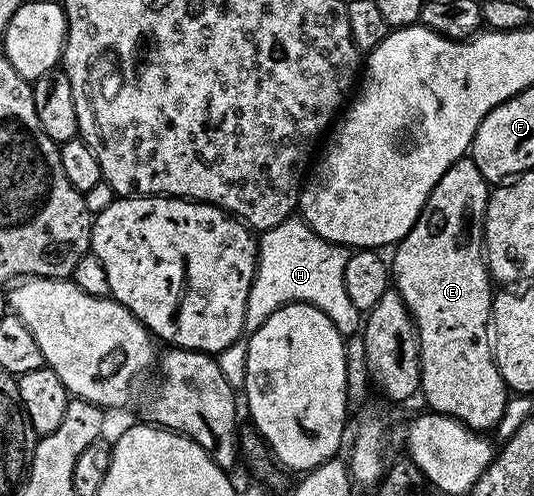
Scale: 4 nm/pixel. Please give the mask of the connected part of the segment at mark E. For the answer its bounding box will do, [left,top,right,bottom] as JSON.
[391,158,511,434]

